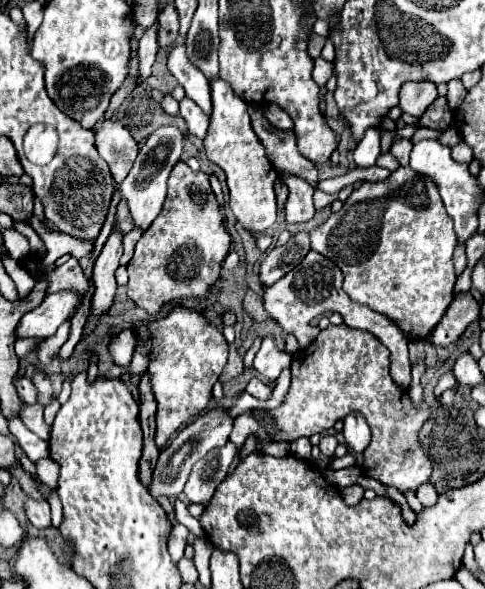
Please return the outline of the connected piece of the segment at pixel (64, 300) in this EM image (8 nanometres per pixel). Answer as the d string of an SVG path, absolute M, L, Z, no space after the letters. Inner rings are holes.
M77 293L47 295L39 307L26 313L16 329L17 339L37 339L53 335L57 327L67 321L69 313L77 307Z

